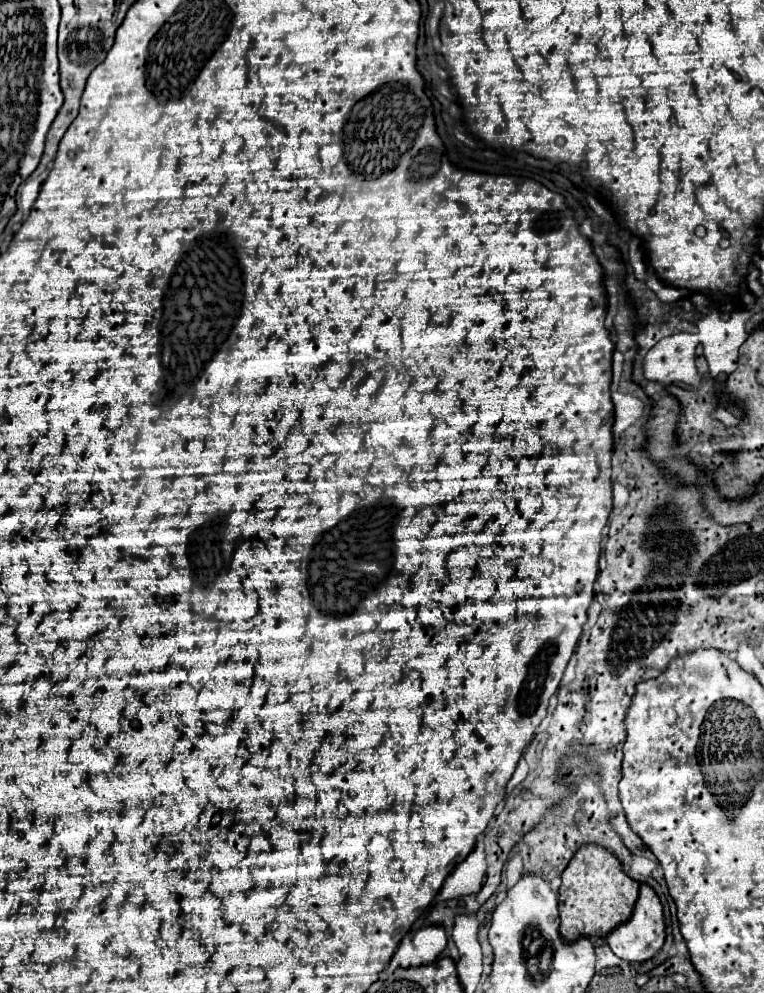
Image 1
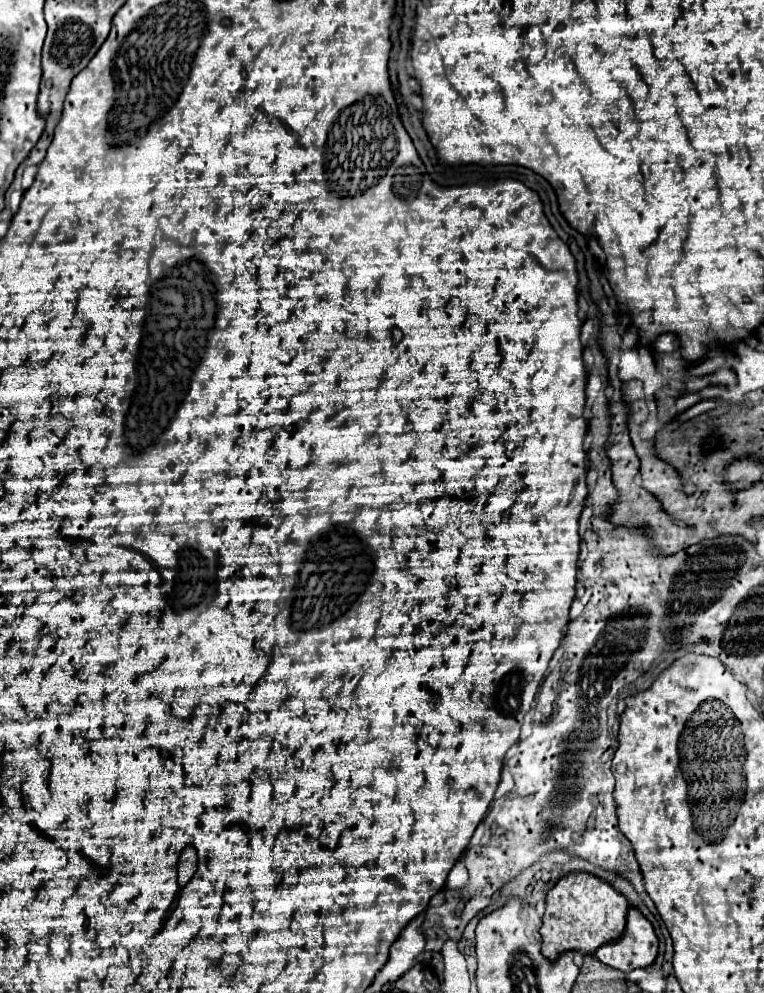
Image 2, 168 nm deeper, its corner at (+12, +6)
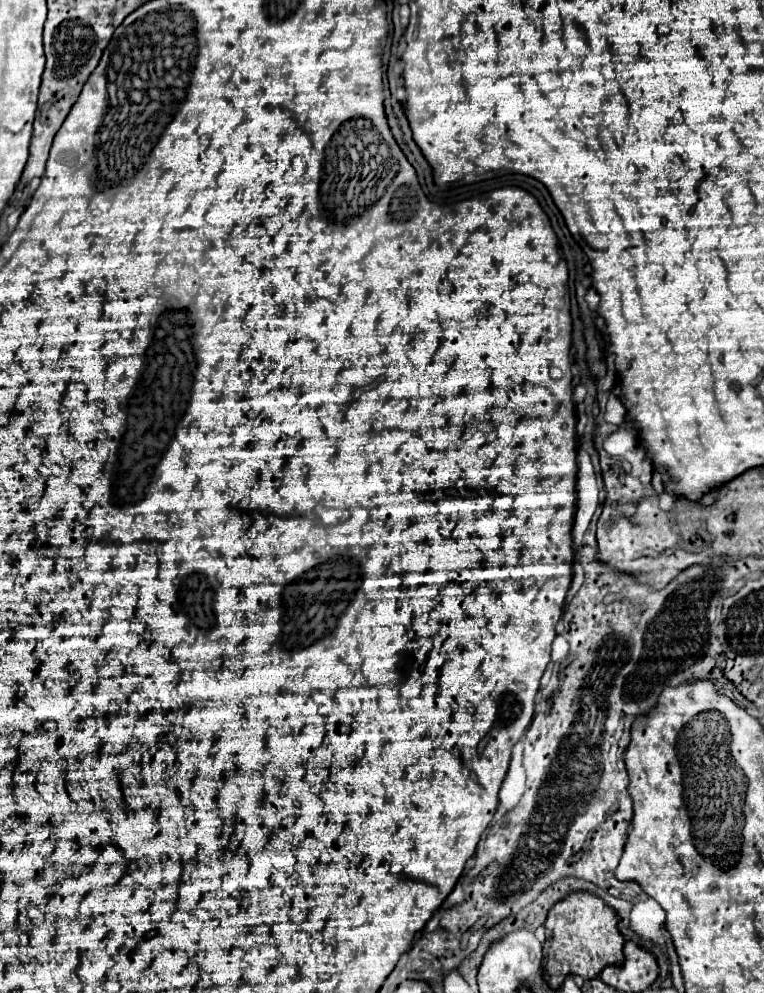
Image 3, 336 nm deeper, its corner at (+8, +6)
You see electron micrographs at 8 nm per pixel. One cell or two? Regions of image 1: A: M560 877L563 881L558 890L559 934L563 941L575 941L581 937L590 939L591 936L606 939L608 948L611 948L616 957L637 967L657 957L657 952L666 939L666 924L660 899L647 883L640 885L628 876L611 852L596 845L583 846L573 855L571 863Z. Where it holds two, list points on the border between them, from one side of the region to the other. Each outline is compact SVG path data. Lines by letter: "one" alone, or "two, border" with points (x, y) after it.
A: two, border (641, 885), (634, 901), (632, 914), (628, 919), (617, 925), (606, 938)

